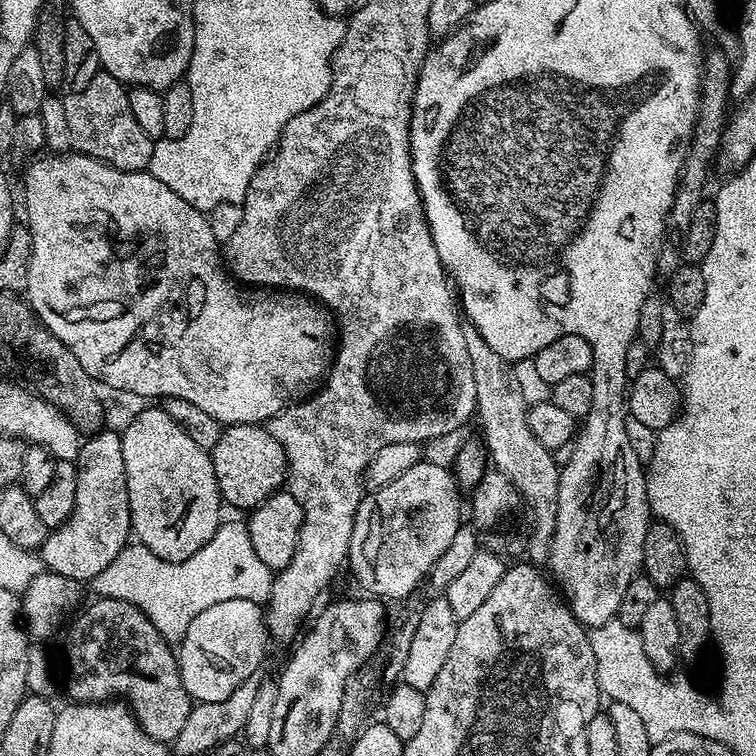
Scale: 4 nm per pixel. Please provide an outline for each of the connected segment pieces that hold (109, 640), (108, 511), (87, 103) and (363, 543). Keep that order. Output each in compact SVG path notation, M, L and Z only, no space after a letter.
M109 596L92 601L93 604L84 604L72 616L77 615L64 636L67 699L81 704L99 704L119 698L150 738L171 745L178 738L194 703L180 677L173 645L164 640L142 610L130 602Z
M101 430L93 432L79 445L74 461L78 478L78 494L72 516L64 524L49 531L38 555L45 569L66 578L89 582L129 544L133 535L130 498L126 490L126 462L122 462L121 433Z
M101 70L94 78L90 78L86 90L68 92L63 101L75 151L98 158L118 170L143 172L147 169L154 140L146 134L146 130L142 130L142 126L138 126L138 121L130 111L128 88L119 80Z
M429 462L411 466L404 474L381 488L369 491L360 501L354 530L350 534L347 567L352 567L356 580L365 588L367 595L381 601L397 600L403 602L417 591L419 584L425 583L429 570L442 558L446 546L454 539L454 534L462 527L460 520L460 495L462 489L451 471Z

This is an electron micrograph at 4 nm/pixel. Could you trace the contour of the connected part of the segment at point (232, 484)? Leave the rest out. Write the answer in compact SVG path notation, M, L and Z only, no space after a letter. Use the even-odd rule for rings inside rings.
M230 424L221 431L218 442L210 449L214 478L218 482L221 501L232 508L251 510L266 498L281 491L286 484L288 459L282 446L259 424Z

